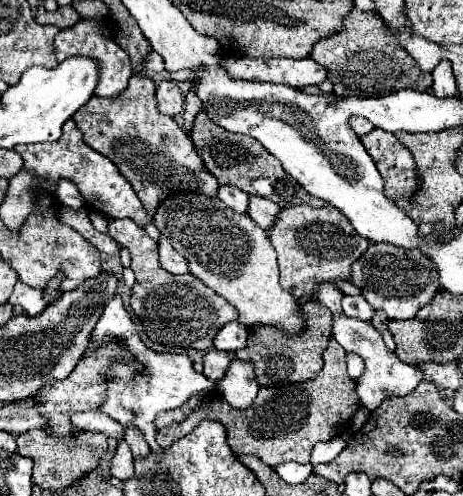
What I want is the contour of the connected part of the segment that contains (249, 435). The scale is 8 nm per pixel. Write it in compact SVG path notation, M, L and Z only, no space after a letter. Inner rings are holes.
M331 337L329 347L325 349L325 365L315 379L281 389L261 387L255 403L245 411L235 411L219 399L219 395L213 395L209 405L205 403L195 409L195 413L191 413L183 423L171 425L169 429L163 429L163 433L157 433L157 443L167 449L181 437L189 435L203 419L213 419L227 429L227 445L235 455L255 455L269 467L277 467L285 461L309 463L313 445L337 437L359 407L355 381L345 369L345 349Z

